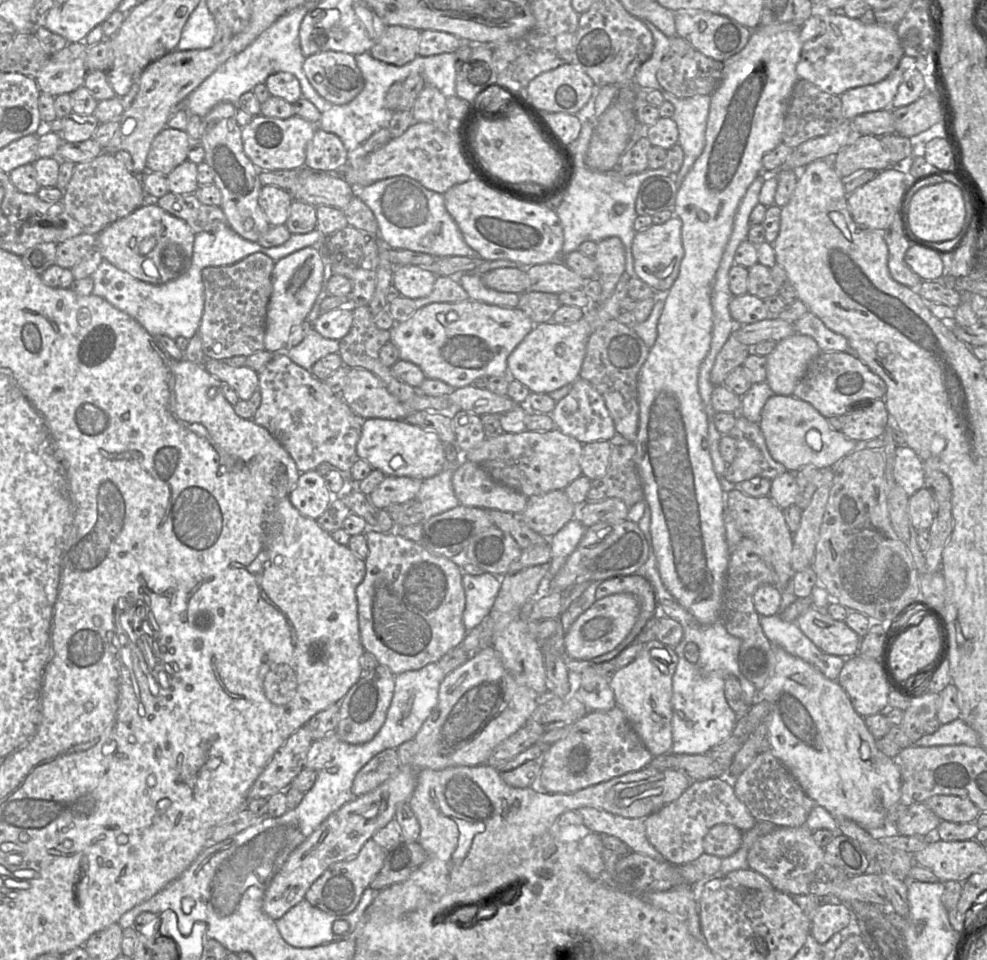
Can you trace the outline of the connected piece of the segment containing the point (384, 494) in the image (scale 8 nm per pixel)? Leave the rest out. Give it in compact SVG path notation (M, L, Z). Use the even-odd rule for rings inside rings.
M386 476L369 495L377 509L385 509L390 504L403 504L416 498L425 479L407 476Z

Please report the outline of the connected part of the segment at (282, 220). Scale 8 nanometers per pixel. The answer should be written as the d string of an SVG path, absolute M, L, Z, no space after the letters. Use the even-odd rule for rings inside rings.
M262 186L258 202L271 226L285 225L293 202L291 194L275 186Z

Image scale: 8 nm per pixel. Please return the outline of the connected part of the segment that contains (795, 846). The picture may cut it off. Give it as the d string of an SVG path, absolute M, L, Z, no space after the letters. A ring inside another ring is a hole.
M777 827L759 837L747 855L748 867L765 876L772 886L790 895L814 894L819 897L835 896L837 888L848 876L825 860L824 848L813 838L813 832L801 827Z

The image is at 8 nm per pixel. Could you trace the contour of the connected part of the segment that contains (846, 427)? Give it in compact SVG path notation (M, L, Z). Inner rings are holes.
M876 399L849 410L844 415L843 434L854 441L881 438L890 425L884 399Z

